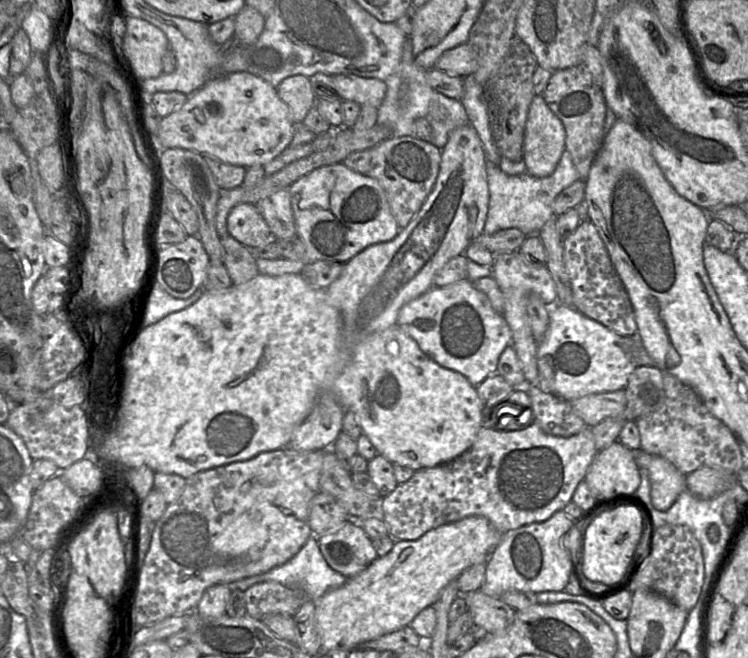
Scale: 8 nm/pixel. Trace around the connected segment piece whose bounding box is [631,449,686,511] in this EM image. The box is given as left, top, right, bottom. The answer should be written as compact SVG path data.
M638 449L631 451L639 469L648 471L653 506L660 511L668 510L679 494L686 490L686 475L667 459Z

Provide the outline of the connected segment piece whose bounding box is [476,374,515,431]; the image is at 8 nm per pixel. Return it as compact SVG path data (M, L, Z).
M493 374L487 377L481 384L476 386L477 394L482 402L483 427L491 428L497 431L512 431L514 426L499 427L489 421L491 411L498 406L499 410L508 405L502 405L508 396L514 391L500 374Z

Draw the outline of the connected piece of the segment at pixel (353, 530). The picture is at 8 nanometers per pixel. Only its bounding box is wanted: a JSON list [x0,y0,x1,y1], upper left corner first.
[318,518,378,577]

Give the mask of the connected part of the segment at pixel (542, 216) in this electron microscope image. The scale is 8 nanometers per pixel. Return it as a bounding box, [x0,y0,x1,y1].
[483,149,580,236]

